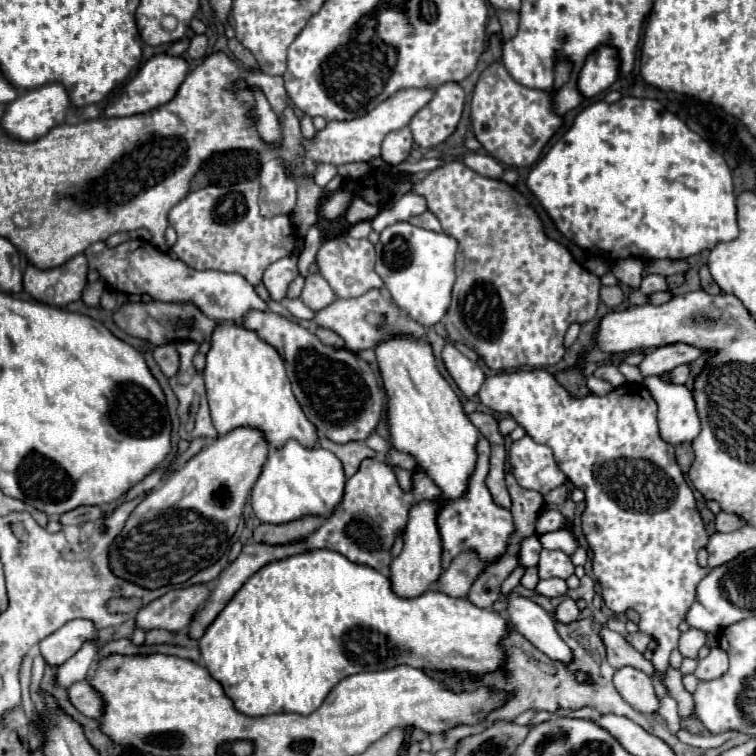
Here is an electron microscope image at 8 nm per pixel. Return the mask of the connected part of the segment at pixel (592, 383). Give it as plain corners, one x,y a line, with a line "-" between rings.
588,377
588,389
594,393
594,395
606,395
606,393
610,393
614,387
608,383
608,381
602,381
602,379
598,379
598,377

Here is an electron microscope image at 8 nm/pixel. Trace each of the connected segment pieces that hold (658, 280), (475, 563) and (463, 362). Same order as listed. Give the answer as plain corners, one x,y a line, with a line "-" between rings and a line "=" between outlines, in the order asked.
646,275
642,285
640,285
640,291
644,291
646,295
662,291
662,279
664,279
662,275
=
462,553
458,555
452,565
442,571
438,579
438,591
450,595
450,597
466,597
470,585
478,577
478,573
488,563
482,563
474,553
=
454,345
444,347
442,361
446,371
450,373
450,377
466,397
474,397
480,391
486,375
476,361
470,361
468,357
464,357

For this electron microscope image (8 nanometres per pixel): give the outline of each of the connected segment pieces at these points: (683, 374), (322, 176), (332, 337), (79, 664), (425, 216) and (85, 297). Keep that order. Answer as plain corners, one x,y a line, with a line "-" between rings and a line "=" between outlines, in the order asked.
680,365
680,367
676,367
670,373
664,373
660,377
664,381
670,381
670,383
686,383
690,377
690,365
=
320,163
320,167
316,167
316,183
324,187
336,173
338,173
336,167
332,167
330,163
=
316,327
316,337
324,343
324,345
330,345
330,347
336,347
336,349
342,349
344,347
344,341
340,339
340,335
336,335
334,331
328,331
326,327
=
98,637
88,639
88,643
84,643
76,655
72,655
72,659
68,659
64,665
58,667
54,683
58,687
70,687
72,683
86,679
96,659
98,659
=
430,211
412,217
410,223
412,223
412,225
418,225
418,227
424,227
424,229
430,229
430,231
442,231
442,229
440,229
440,221
438,221
436,215
430,213
=
94,281
90,283
84,293
82,293
82,301
88,305
88,307
100,307
100,295
104,293
104,283
102,281

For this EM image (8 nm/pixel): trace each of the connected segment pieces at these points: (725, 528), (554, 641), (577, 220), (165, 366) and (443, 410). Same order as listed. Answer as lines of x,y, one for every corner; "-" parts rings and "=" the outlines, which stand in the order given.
720,511
720,513
716,515
716,531
720,531
720,533
736,531
736,529
740,529
740,527
744,527
744,525
748,525
748,521
742,519
740,515
728,515
728,513
724,513
724,511
=
510,593
508,601
508,617
516,631
520,631
536,649
548,655
552,661
560,661
566,667
572,665
572,649
556,635
556,625
552,617
534,601
=
622,97
616,103
604,103
604,101
596,101
592,105
588,105
582,113
578,113
578,117
574,119
572,127
564,133
564,137
560,141
556,141
550,151
530,169
528,177
526,177
526,185
528,189
536,195
536,199
540,201
540,205
546,209
546,213
550,215
550,219
554,221
556,229
570,239
572,243
576,243
580,249
586,249
594,255
600,255
608,261
620,261
620,259
640,259
640,261
650,261
650,259
688,259
704,249
712,249
716,243
722,241
732,241
738,235
738,225
736,225
736,205
734,205
734,185
732,185
732,175
728,171
728,165
724,163
722,155
716,153
716,149
704,141
698,133
690,131
684,121
680,121
674,113
670,113
668,109
664,109
658,101
654,99
638,99
638,97
=
172,343
154,347
152,355
154,355
156,365
160,367
160,371
162,371
166,377
174,377
174,375
176,375
176,371
178,371
178,353
176,353
176,349
174,349
=
410,337
390,339
376,347
376,357
388,395
390,443
414,455
416,467
428,471
444,497
460,497
476,463
476,453
466,449
476,445
480,433
466,421
462,403
456,399
450,401
452,387
438,373
430,345

